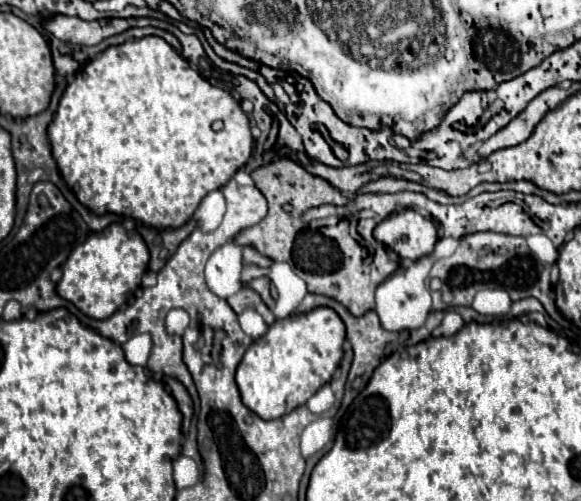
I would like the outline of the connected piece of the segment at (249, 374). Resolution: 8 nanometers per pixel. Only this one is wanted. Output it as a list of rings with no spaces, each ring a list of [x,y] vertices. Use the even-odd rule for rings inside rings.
[[[327,307],[275,321],[261,339],[251,343],[237,367],[235,377],[245,407],[269,421],[305,405],[313,393],[331,381],[343,357],[343,341],[345,325]]]

